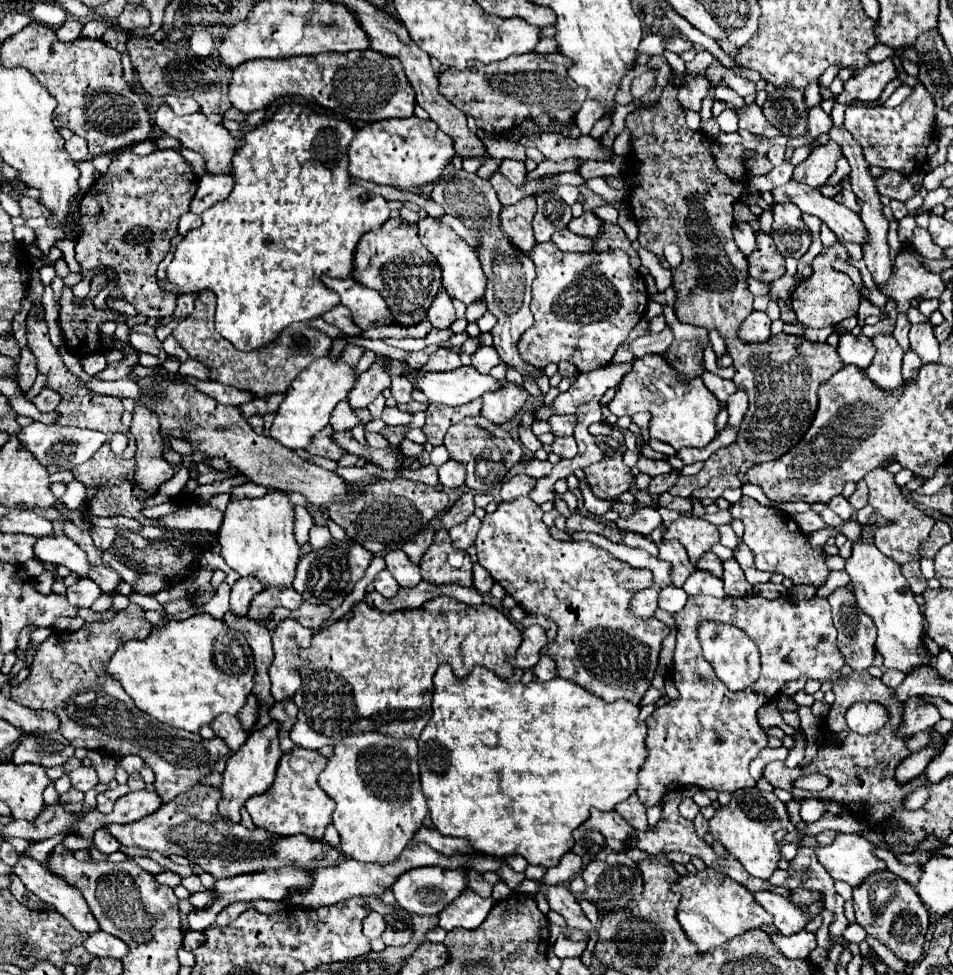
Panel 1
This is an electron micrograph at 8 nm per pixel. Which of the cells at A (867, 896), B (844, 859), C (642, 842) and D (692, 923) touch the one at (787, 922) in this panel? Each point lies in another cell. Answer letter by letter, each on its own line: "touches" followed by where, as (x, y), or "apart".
A: apart
B: apart
C: touches (773, 893)
D: touches (764, 908)

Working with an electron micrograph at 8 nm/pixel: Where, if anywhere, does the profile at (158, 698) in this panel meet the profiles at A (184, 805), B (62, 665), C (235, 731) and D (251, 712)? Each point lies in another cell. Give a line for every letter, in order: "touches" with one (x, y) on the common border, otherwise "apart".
A: apart
B: touches (131, 698)
C: touches (222, 712)
D: touches (245, 704)

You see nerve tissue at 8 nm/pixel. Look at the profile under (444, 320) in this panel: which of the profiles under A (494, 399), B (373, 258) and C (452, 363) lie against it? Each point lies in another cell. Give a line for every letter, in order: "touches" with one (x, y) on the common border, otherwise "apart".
A: apart
B: touches (432, 301)
C: apart

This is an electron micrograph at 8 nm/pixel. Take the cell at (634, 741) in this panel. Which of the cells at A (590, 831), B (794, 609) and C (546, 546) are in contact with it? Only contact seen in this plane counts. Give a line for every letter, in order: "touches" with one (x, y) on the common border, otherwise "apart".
A: touches (587, 820)
B: touches (646, 757)
C: touches (597, 694)

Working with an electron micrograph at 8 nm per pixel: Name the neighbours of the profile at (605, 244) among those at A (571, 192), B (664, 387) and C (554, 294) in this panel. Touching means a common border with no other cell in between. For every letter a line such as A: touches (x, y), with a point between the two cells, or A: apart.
A: apart
B: apart
C: touches (627, 255)

